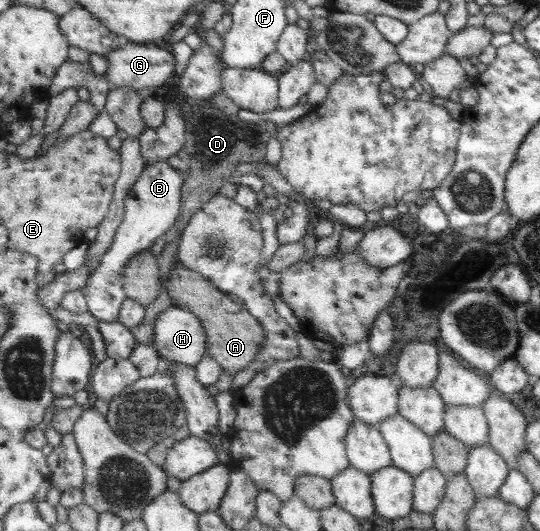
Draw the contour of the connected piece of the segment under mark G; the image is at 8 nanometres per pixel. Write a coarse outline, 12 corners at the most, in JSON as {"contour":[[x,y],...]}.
{"contour":[[129,42],[108,54],[113,87],[163,86],[175,56]]}

